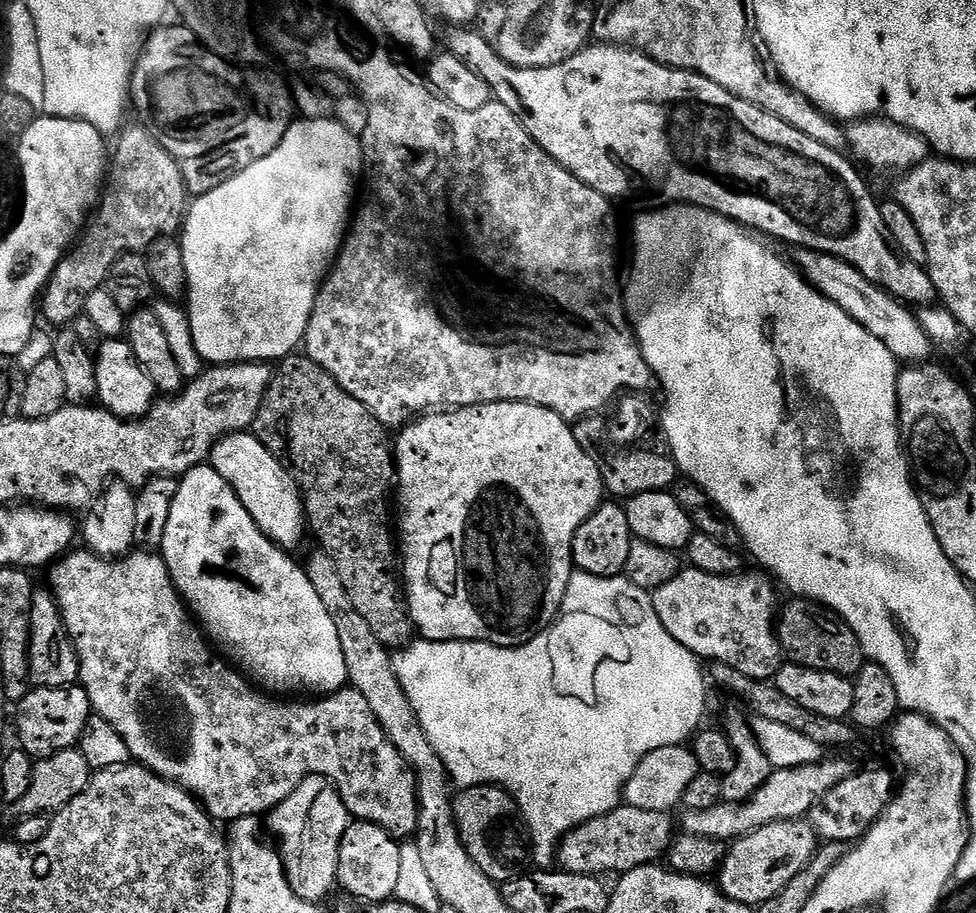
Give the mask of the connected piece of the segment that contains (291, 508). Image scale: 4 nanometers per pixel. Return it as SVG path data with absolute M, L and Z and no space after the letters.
M236 433L230 436L224 436L223 439L217 441L215 447L212 448L212 452L209 456L210 466L215 470L218 475L223 478L224 481L232 488L232 493L239 501L241 509L252 518L251 523L255 526L255 524L260 528L261 532L268 538L270 538L274 543L284 547L284 548L292 548L294 547L302 538L302 530L305 531L306 528L306 517L303 510L303 499L300 488L296 484L296 480L293 479L292 474L289 470L284 468L280 461L276 461L272 455L270 455L269 451L266 450L264 446L255 436L251 433Z

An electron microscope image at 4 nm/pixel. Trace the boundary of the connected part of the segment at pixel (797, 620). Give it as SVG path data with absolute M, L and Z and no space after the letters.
M803 598L791 602L793 604L785 608L783 605L776 625L783 655L791 663L801 664L810 670L833 672L849 678L857 676L865 666L866 657L854 630L850 630L843 620Z

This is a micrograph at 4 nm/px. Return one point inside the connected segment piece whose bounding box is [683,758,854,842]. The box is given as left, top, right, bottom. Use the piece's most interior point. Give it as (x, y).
(790, 793)

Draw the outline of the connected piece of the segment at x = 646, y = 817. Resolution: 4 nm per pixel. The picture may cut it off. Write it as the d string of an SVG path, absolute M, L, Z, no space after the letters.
M618 806L612 812L578 826L563 837L560 847L556 850L556 860L565 872L597 878L603 877L603 872L623 874L638 866L655 864L661 858L667 857L668 849L672 847L672 818L666 812Z

